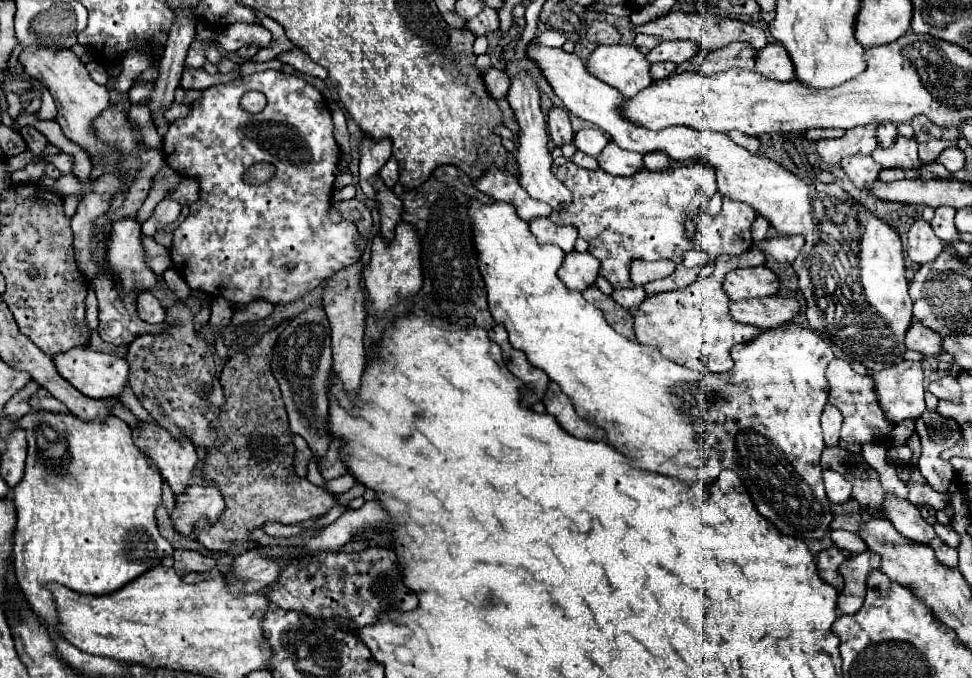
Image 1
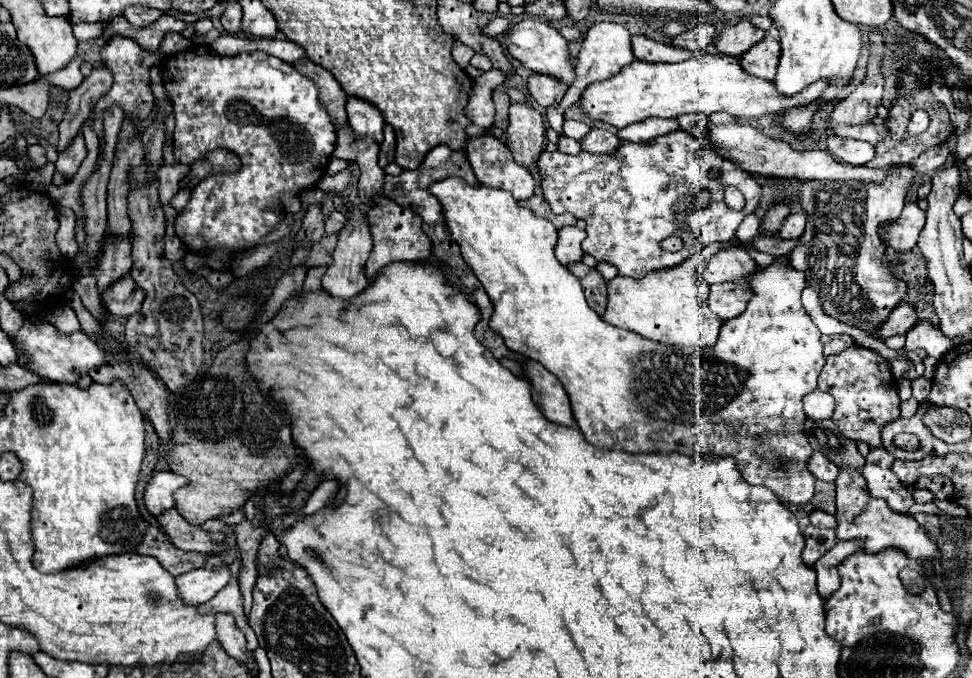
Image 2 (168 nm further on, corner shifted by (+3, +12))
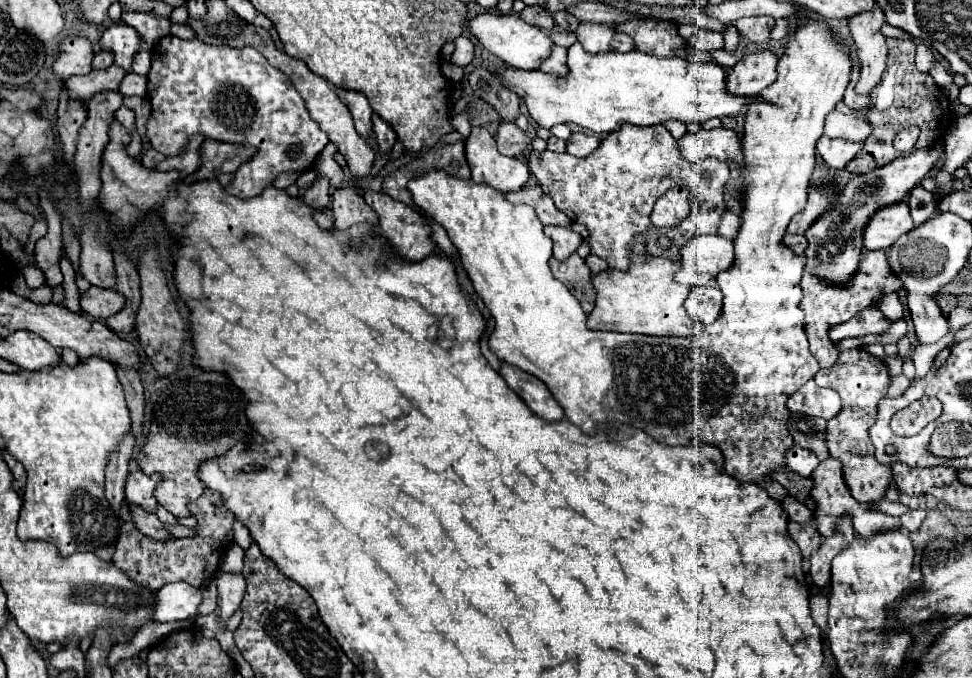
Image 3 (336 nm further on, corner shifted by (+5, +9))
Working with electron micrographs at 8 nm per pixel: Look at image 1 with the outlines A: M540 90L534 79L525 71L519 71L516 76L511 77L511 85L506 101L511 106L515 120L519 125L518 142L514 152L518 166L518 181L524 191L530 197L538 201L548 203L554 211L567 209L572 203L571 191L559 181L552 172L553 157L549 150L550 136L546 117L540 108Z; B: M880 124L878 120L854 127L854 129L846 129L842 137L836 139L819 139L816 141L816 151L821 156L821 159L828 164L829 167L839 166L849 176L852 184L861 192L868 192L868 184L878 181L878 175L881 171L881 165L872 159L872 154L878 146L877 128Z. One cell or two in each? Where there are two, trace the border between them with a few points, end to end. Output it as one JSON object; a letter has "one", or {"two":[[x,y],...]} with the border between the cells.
{"A":"one","B":{"two":[[871,156],[859,153],[846,156],[839,166]]}}

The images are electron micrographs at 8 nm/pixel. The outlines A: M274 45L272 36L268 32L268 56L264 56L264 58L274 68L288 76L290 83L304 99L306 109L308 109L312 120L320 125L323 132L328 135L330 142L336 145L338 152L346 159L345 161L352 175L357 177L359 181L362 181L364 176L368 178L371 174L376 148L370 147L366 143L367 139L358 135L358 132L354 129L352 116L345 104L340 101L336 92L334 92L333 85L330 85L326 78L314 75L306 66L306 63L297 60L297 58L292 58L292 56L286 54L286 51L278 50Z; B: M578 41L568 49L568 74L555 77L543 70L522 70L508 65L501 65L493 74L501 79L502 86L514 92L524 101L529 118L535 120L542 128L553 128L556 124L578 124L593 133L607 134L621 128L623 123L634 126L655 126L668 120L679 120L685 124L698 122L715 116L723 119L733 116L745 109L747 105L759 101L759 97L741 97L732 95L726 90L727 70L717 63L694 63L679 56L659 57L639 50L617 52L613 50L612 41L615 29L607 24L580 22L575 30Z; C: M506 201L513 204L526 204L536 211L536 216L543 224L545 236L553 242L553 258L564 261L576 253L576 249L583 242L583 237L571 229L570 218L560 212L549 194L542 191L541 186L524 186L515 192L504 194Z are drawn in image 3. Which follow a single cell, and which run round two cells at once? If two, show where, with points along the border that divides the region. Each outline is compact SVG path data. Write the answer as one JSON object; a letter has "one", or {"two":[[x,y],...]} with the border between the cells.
{"A":"one","B":{"two":[[578,41],[591,53],[607,52],[612,48]]},"C":{"two":[[543,225],[555,224],[570,227]]}}

